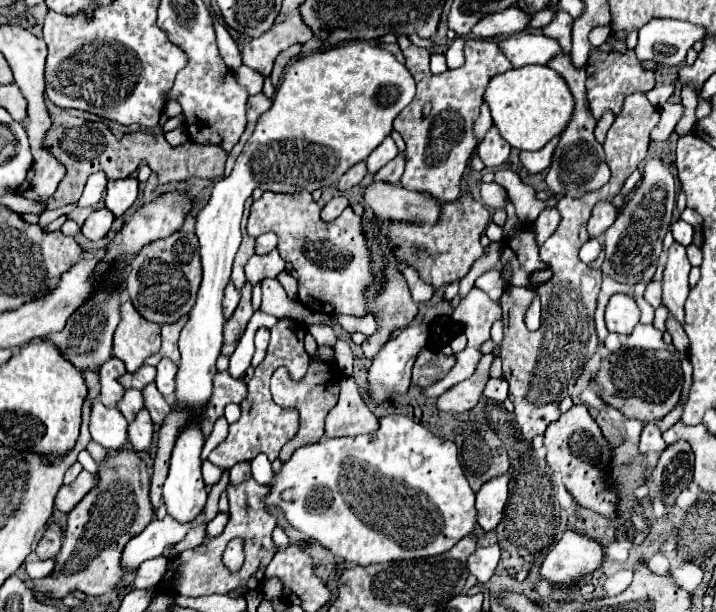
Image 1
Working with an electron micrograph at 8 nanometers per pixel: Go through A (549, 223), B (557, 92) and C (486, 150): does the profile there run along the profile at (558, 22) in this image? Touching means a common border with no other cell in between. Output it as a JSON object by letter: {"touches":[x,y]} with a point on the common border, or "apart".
{"A":"apart","B":"apart","C":"apart"}

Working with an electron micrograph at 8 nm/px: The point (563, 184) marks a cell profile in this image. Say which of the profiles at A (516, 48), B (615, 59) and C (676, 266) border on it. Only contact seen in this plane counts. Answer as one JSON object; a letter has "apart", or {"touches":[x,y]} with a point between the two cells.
{"A":{"touches":[554,57]},"B":{"touches":[586,96]},"C":"apart"}

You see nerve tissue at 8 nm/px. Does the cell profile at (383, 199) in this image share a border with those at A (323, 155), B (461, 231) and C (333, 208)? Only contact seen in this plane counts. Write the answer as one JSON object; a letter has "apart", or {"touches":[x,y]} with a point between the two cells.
{"A":"apart","B":{"touches":[418,224]},"C":"apart"}

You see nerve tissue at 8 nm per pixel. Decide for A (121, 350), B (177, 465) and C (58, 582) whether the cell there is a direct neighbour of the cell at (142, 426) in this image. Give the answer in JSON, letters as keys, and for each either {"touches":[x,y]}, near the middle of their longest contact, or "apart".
{"A":"apart","B":"apart","C":{"touches":[134,450]}}

